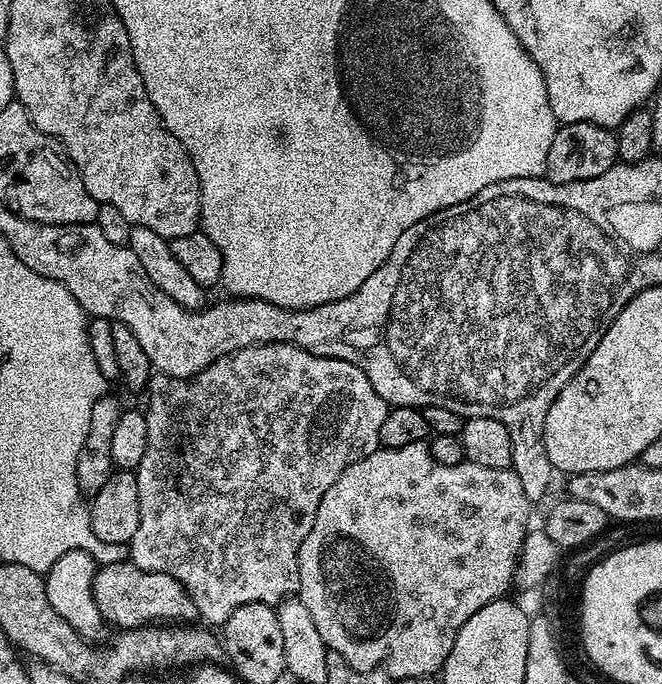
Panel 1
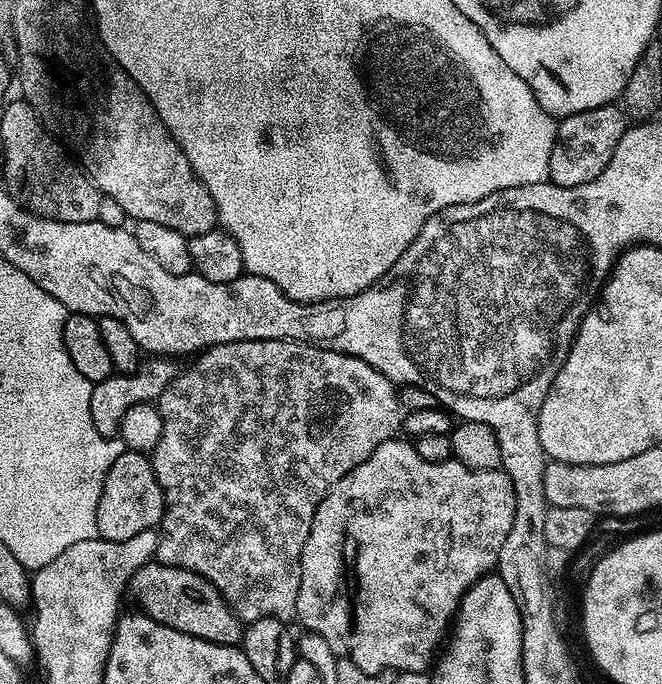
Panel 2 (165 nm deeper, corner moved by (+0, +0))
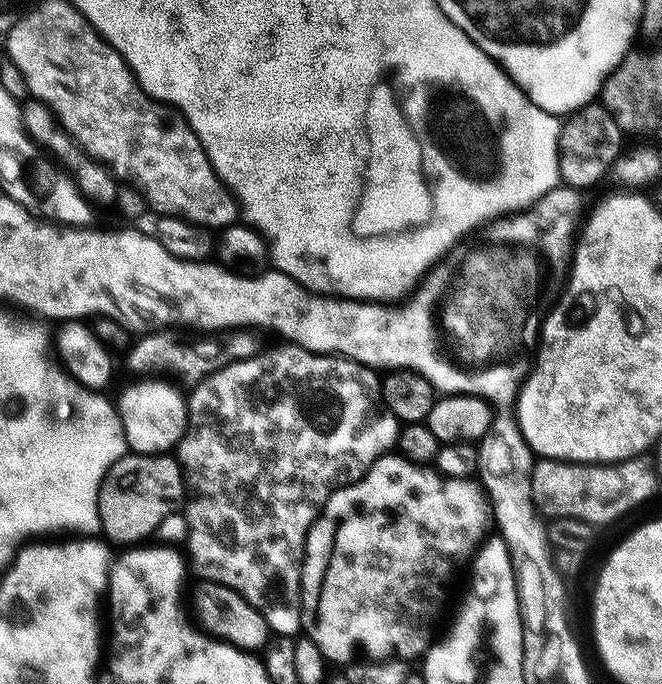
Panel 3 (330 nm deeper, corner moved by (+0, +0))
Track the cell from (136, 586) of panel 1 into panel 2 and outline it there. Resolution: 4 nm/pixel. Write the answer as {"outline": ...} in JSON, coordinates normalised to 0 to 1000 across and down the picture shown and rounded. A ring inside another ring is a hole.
{"outline":[[[231,822],[215,827],[199,842],[196,871],[205,876],[204,887],[219,895],[233,909],[257,915],[275,927],[287,927],[320,942],[364,940],[370,914],[350,896],[350,887],[329,868],[316,848],[269,827],[251,827]]]}

